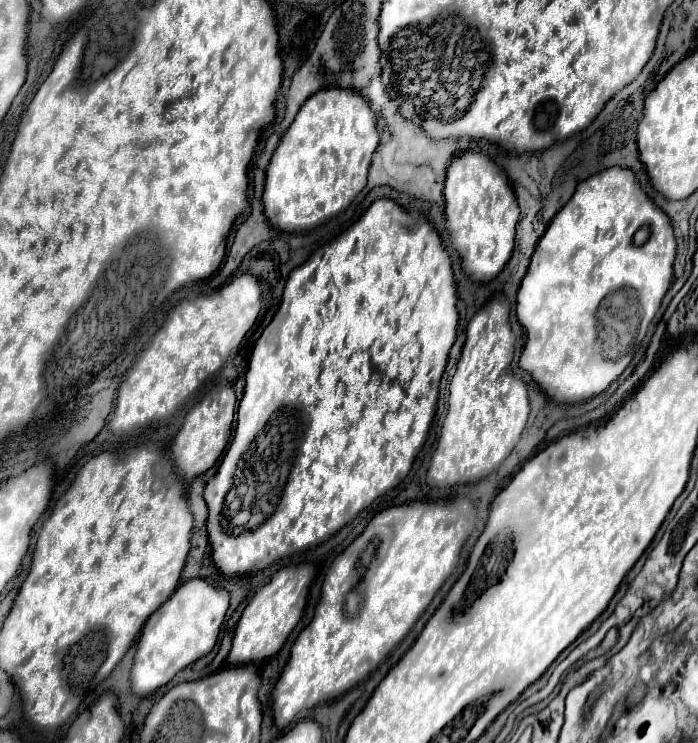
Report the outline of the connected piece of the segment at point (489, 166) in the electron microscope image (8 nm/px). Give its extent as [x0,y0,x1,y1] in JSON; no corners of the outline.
[446,151,520,283]

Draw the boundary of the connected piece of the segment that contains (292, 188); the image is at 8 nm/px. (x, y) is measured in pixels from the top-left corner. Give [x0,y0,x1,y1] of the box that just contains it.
[264,89,378,231]

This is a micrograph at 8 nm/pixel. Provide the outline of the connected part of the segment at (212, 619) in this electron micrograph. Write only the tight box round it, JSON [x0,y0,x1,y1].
[130,579,230,695]

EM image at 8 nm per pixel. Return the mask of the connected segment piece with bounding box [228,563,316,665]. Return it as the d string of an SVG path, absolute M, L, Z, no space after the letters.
M310 563L284 567L270 579L270 583L266 583L252 597L252 601L246 605L246 609L236 625L232 649L228 653L230 665L244 665L250 661L262 661L262 659L276 655L282 649L288 635L298 625L298 621L304 613L308 589L310 589L314 575L316 575L316 567Z

